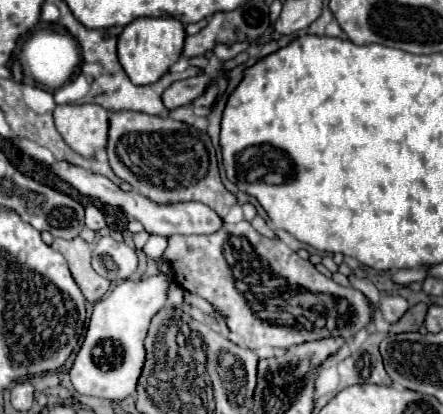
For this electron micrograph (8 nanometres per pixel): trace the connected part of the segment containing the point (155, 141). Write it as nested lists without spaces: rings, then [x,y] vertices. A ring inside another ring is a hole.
[[[135,111],[109,113],[107,155],[113,171],[135,191],[155,199],[155,203],[201,201],[221,217],[235,205],[233,193],[229,193],[219,179],[215,155],[213,165],[209,165],[209,137],[193,125]]]

